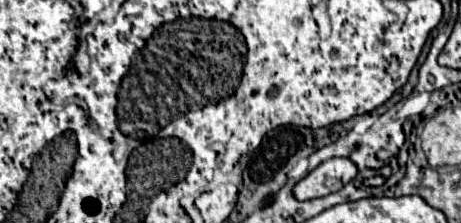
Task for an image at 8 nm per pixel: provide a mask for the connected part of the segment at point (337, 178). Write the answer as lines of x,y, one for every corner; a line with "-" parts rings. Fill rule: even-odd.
331,158
311,170
293,186
295,200
313,200
341,190
357,174
357,166
349,158

